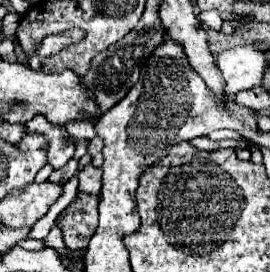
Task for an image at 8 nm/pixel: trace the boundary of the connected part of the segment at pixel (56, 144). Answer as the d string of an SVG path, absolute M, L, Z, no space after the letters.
M33 117L31 121L25 123L25 133L41 133L41 135L45 135L45 139L49 141L47 165L51 165L53 169L63 167L73 157L75 145L69 139L69 135L65 133L65 127L53 125L45 117Z

